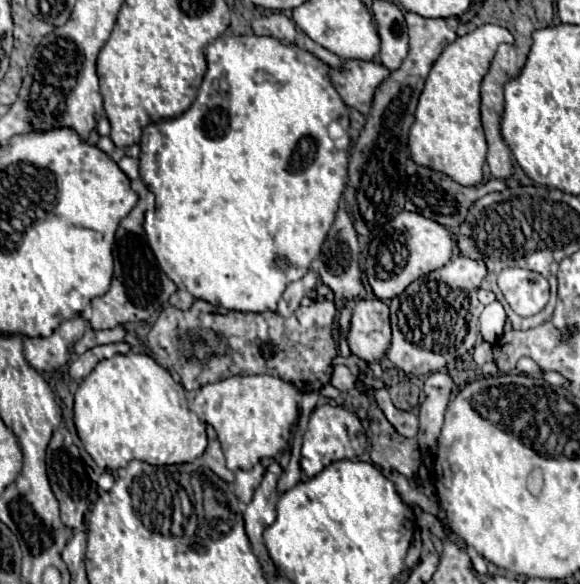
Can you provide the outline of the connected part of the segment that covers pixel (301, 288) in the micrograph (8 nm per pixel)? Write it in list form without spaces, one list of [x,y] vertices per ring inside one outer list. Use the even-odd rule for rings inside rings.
[[[307,272],[301,280],[291,282],[291,284],[287,286],[287,290],[283,292],[281,300],[279,300],[277,314],[281,314],[283,318],[289,318],[289,316],[297,310],[301,298],[303,298],[309,290],[313,290],[315,282],[317,282],[317,274],[315,274],[315,272]]]

